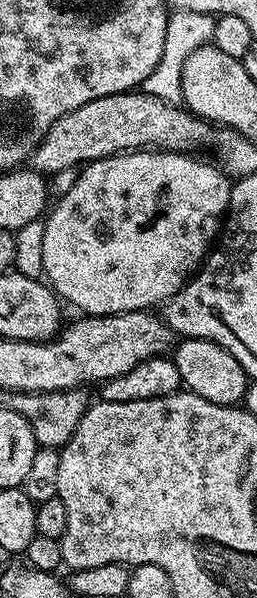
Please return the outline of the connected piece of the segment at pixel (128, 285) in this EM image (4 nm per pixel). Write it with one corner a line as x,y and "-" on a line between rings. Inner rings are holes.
136,150
121,152
118,156
106,156
93,160
78,169
72,188
54,201
53,207
46,213
42,257
44,259
43,276
52,292
60,301
80,308
80,313
88,316
112,316
118,312
141,312
154,309
154,304
162,305
183,289
183,285
195,275
205,257
212,251
221,232
227,206
231,203
231,185
226,172
214,163
206,164
195,160
194,155
181,152
164,152
162,150

